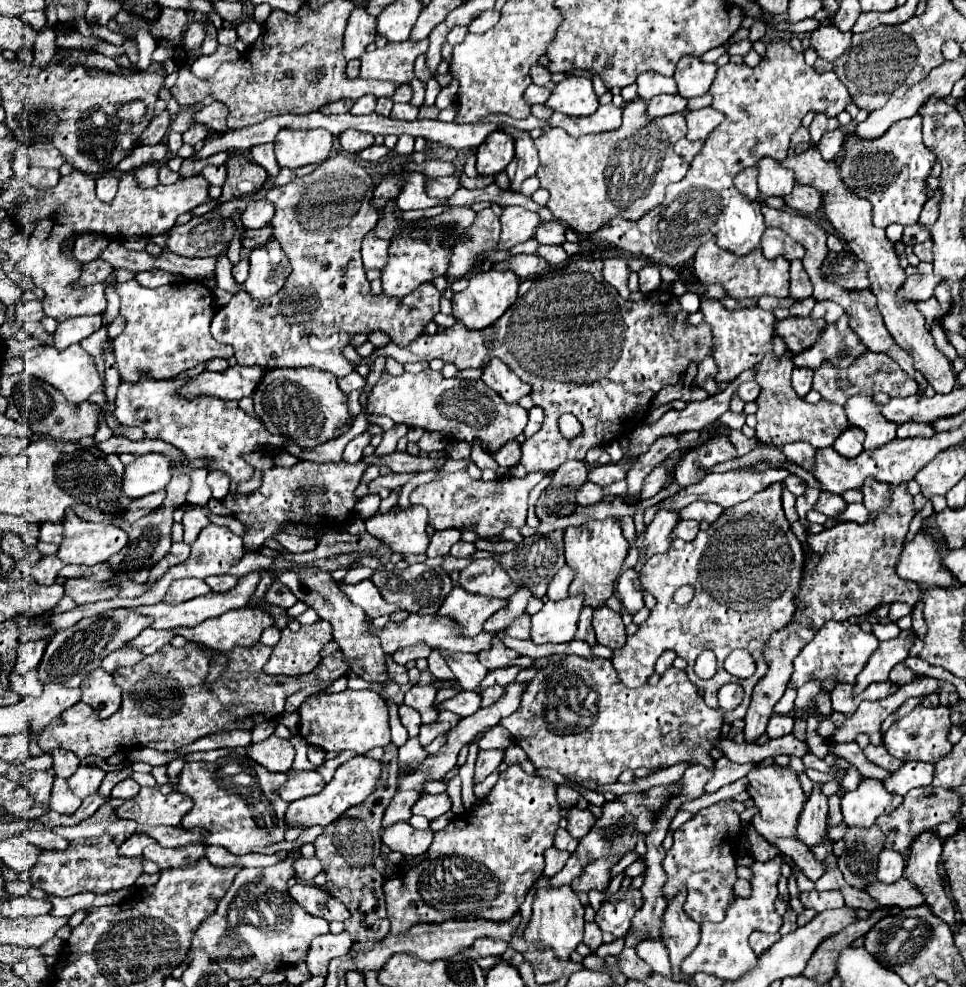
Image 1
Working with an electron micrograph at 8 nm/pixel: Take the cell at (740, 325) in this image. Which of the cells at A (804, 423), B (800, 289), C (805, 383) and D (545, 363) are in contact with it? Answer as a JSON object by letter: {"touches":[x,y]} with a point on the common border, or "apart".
{"A":{"touches":[762,358]},"B":"apart","C":"apart","D":{"touches":[713,336]}}

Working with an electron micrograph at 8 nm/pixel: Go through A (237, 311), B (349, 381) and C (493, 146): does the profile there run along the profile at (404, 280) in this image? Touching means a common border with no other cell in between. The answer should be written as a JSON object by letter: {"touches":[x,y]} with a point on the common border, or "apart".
{"A":{"touches":[409,293]},"B":"apart","C":"apart"}

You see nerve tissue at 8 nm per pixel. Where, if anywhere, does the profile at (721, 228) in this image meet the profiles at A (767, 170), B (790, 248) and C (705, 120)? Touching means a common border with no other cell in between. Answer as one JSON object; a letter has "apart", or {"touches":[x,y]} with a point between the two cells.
{"A":{"touches":[768,157]},"B":{"touches":[761,237]},"C":{"touches":[718,124]}}

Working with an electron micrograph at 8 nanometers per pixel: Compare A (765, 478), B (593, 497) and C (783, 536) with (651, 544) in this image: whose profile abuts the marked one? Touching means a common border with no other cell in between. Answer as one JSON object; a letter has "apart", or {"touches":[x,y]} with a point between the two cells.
{"A":{"touches":[669,510]},"B":"apart","C":{"touches":[659,553]}}

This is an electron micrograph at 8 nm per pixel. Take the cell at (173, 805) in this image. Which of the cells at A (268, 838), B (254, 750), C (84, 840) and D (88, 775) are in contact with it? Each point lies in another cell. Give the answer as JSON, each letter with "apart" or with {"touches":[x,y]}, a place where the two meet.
{"A":{"touches":[190,808]},"B":"apart","C":{"touches":[121,817]},"D":"apart"}

